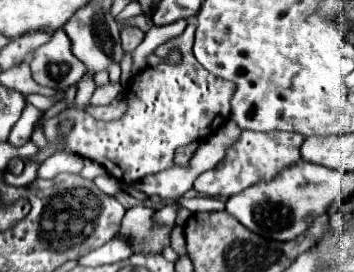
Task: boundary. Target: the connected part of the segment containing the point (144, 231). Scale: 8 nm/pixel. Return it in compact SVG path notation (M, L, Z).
M140 204L130 208L122 220L120 234L132 240L136 254L162 252L162 248L170 244L170 230L158 230L152 224L152 214L154 208Z

